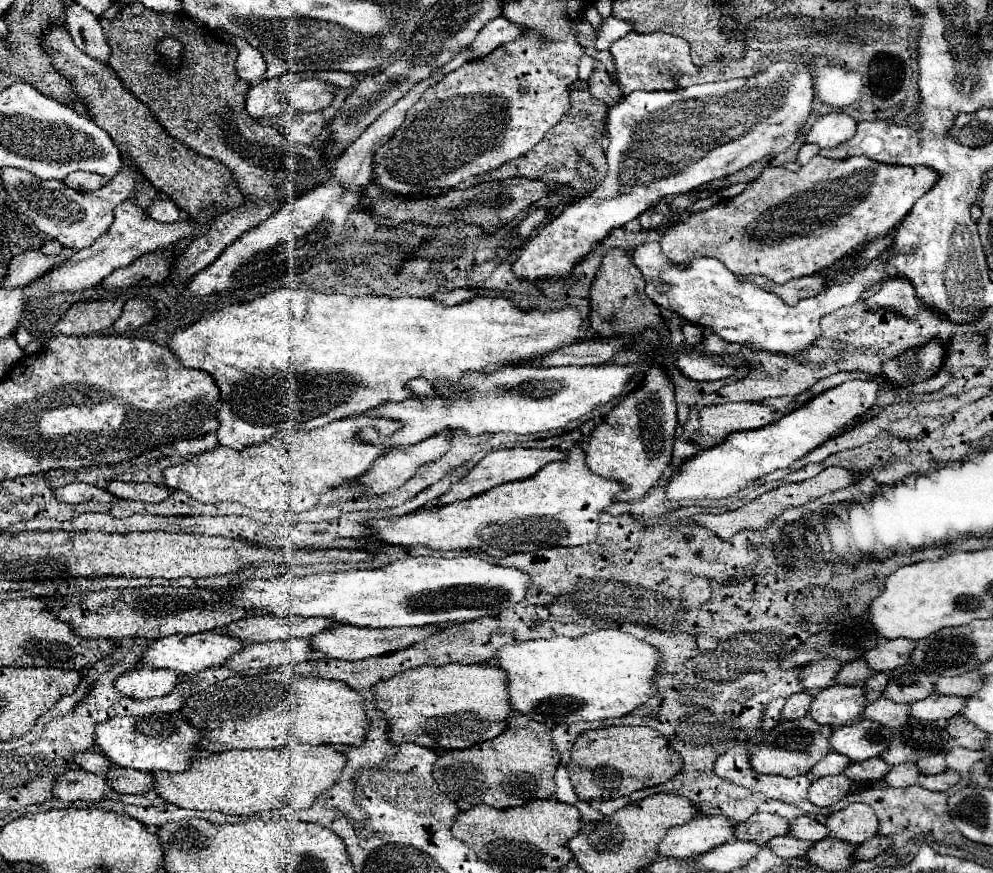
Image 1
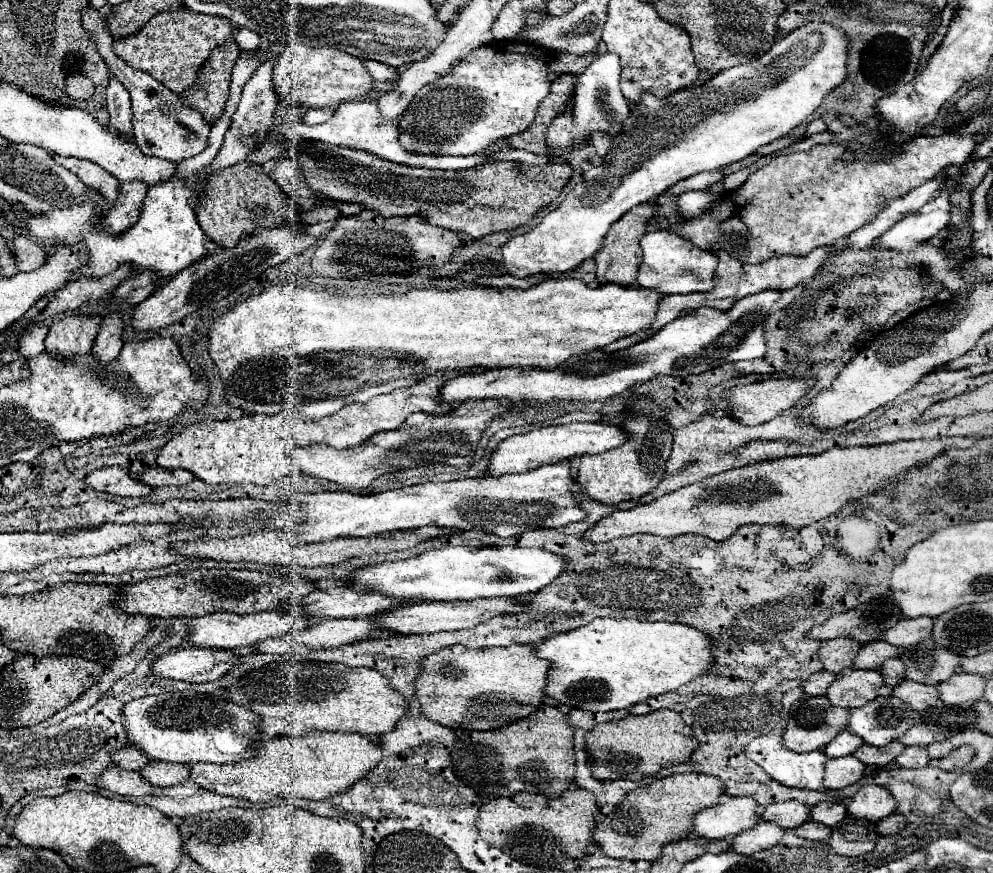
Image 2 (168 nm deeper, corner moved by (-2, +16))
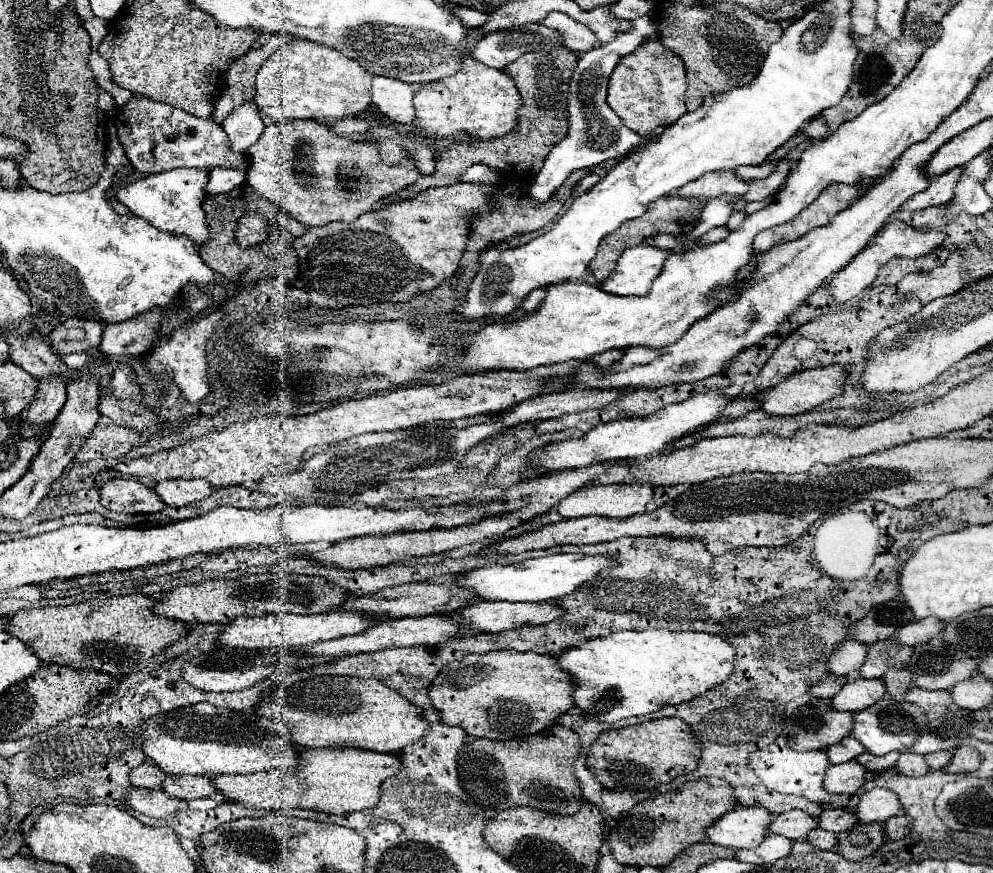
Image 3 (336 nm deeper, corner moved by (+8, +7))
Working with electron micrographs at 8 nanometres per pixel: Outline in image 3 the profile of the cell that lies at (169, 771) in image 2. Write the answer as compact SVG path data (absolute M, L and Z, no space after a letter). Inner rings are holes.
M168 777L162 783L162 791L170 793L170 797L178 797L178 799L198 799L198 797L206 797L216 793L214 785L210 783L208 777Z

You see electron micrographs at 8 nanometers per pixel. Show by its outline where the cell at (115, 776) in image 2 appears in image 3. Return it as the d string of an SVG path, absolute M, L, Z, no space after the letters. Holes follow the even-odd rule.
M132 787L126 795L126 805L138 813L162 819L180 809L180 801L162 793L162 789L140 789Z

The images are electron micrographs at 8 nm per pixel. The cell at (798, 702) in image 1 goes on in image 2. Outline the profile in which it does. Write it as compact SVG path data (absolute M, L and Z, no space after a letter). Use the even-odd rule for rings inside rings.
M822 670L822 672L812 674L812 676L804 682L802 688L804 688L804 692L806 692L808 696L820 696L820 694L826 692L826 688L828 688L834 680L838 680L838 674L828 672L828 670Z

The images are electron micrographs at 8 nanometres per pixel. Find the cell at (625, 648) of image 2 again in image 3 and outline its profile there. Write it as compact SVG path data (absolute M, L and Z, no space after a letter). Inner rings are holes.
M648 629L648 631L618 631L608 637L588 639L580 647L570 647L558 655L558 665L564 669L574 687L574 705L582 709L586 717L598 721L620 721L624 717L640 717L662 709L664 705L678 705L690 701L714 685L728 679L734 667L734 649L722 637L710 633L674 633L668 629Z

